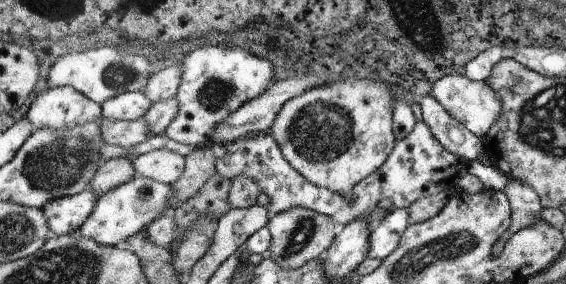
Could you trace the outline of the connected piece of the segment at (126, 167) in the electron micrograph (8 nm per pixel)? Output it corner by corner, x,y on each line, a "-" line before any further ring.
113,157
105,159
100,166
95,169
95,176
89,186
100,197
104,192
121,186
124,182
131,180
137,175
132,165
132,158

